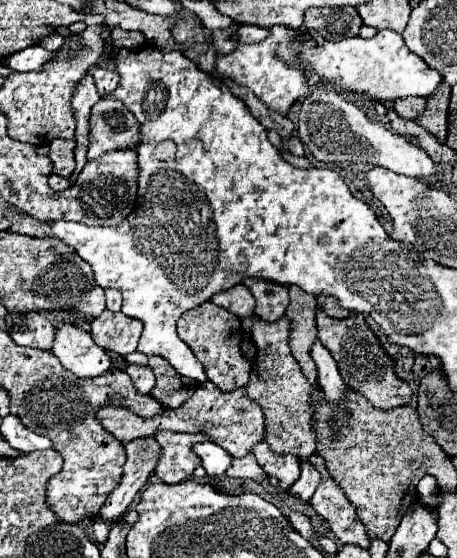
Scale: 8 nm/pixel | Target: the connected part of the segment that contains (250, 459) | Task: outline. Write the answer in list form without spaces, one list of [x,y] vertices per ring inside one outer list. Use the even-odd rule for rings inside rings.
[[[246,455],[242,459],[236,459],[232,457],[232,465],[230,469],[226,471],[228,477],[238,477],[238,479],[254,479],[254,481],[262,481],[266,479],[264,477],[264,471],[260,469],[260,465],[256,463],[254,455]]]

